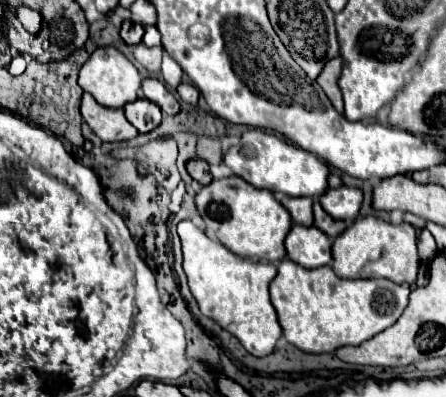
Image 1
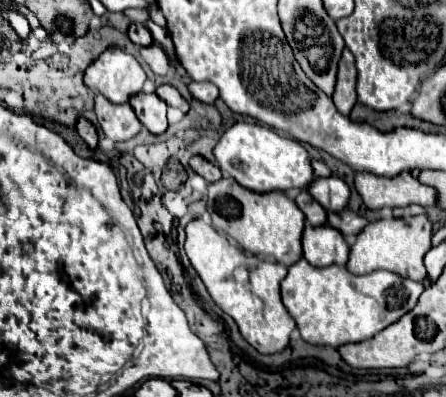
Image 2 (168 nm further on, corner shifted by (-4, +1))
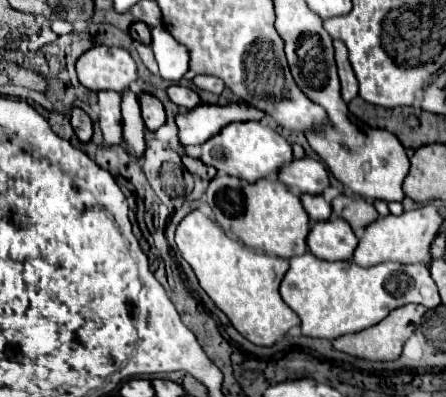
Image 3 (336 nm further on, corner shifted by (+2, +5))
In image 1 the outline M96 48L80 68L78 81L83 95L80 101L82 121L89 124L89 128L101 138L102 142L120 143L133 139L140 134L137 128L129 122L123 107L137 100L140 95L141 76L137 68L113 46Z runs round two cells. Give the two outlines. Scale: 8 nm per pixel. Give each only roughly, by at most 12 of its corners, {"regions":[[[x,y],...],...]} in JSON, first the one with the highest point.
{"regions":[[[113,46],[80,68],[82,90],[110,108],[140,95],[137,68]],[[85,91],[82,121],[102,142],[140,134],[123,108],[102,106]]]}

